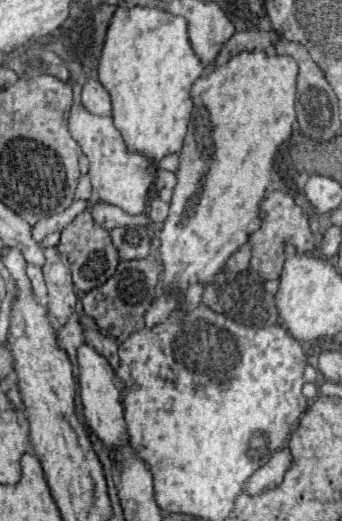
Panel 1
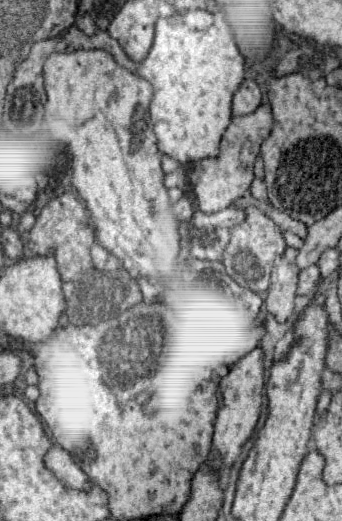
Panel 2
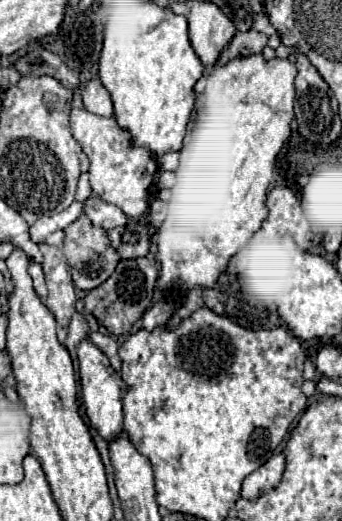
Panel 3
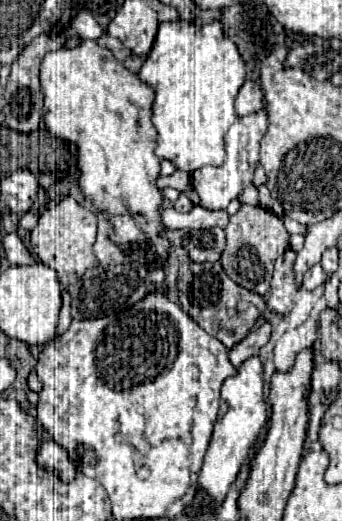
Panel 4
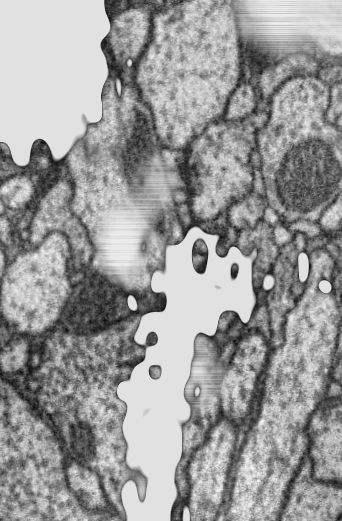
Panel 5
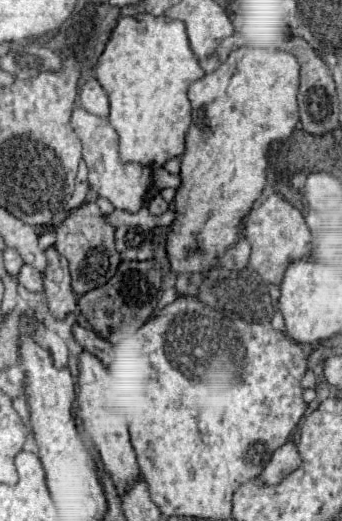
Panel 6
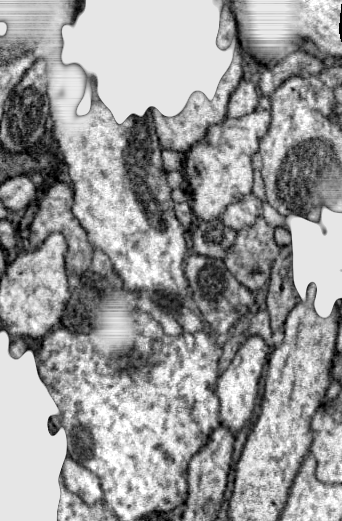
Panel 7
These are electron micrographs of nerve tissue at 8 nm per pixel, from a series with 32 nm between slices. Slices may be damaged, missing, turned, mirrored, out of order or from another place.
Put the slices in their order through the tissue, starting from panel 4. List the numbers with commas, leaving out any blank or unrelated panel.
4, 6, 2, 1, 3, 7, 5

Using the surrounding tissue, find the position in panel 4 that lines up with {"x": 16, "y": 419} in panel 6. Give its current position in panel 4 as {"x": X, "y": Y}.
{"x": 325, "y": 419}

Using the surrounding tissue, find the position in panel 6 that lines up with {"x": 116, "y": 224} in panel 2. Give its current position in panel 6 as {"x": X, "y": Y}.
{"x": 225, "y": 224}

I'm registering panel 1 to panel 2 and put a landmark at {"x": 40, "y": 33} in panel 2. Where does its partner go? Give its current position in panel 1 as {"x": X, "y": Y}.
{"x": 301, "y": 33}

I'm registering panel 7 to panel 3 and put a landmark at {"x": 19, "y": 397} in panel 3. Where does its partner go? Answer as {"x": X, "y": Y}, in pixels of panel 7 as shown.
{"x": 322, "y": 397}

